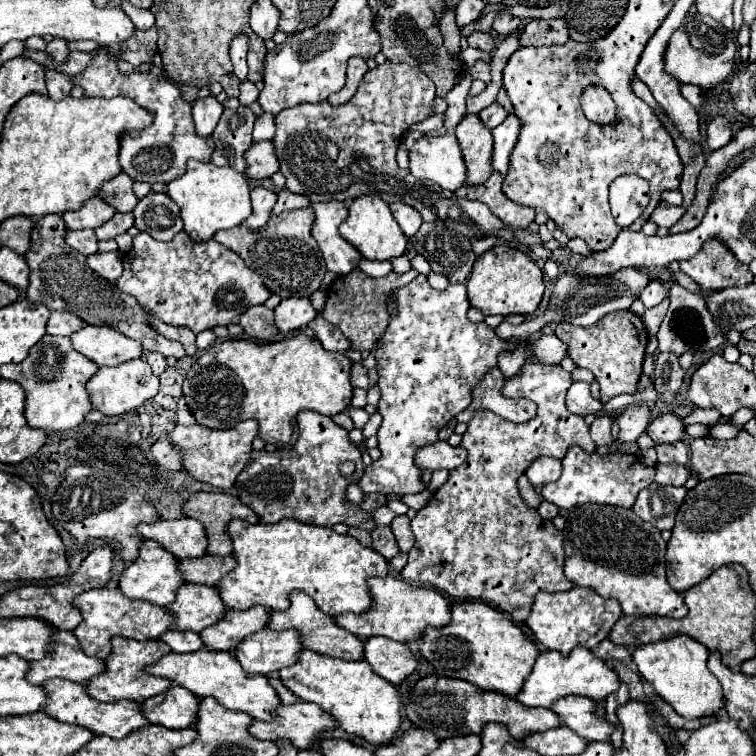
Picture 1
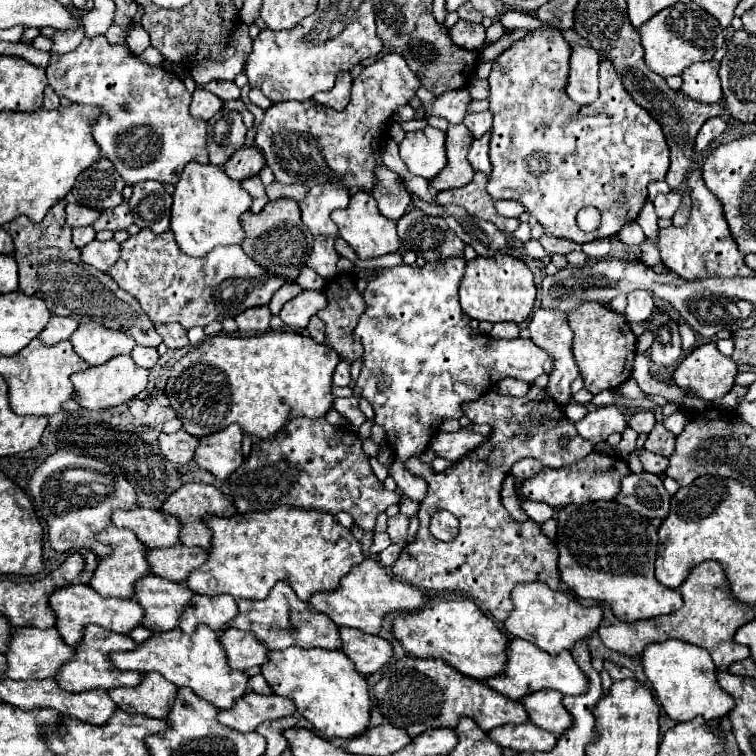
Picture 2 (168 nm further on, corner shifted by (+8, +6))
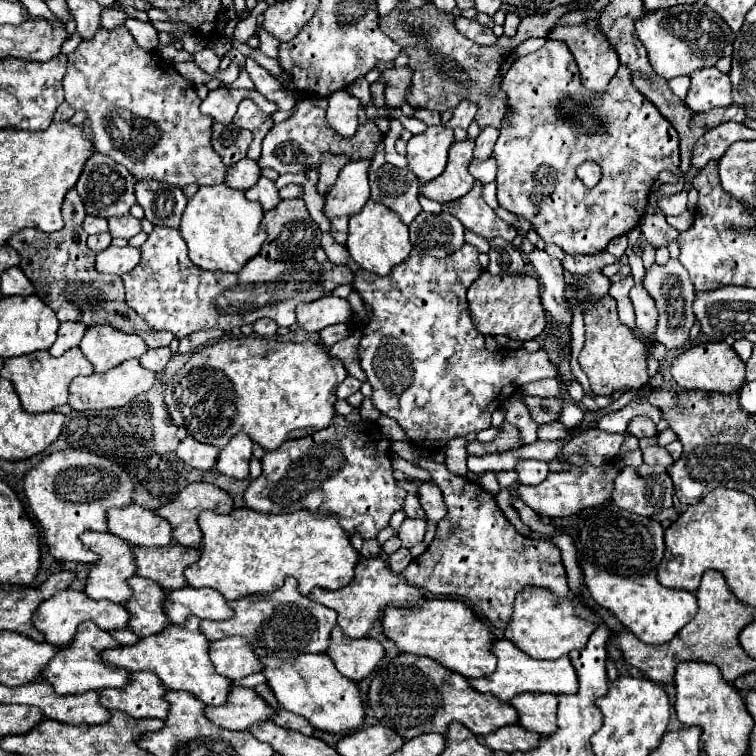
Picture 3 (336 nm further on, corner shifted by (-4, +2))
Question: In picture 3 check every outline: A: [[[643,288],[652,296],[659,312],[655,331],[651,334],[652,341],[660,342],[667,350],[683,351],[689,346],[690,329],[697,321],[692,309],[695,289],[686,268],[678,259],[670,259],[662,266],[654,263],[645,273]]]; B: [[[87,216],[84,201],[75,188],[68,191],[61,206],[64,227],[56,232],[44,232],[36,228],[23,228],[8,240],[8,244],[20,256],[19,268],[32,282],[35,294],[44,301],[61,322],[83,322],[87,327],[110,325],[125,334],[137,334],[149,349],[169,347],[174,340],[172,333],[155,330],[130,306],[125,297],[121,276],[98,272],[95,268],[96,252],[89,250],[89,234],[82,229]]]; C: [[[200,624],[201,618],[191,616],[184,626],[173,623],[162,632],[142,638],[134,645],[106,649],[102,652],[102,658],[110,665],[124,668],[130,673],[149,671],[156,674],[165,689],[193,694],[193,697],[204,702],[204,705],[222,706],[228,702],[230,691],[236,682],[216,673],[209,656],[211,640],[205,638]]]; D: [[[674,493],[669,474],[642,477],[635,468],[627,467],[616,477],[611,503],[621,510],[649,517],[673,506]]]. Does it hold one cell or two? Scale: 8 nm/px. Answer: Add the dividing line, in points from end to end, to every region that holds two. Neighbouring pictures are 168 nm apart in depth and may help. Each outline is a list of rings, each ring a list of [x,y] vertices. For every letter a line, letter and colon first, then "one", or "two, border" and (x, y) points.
A: one
B: one
C: one
D: one

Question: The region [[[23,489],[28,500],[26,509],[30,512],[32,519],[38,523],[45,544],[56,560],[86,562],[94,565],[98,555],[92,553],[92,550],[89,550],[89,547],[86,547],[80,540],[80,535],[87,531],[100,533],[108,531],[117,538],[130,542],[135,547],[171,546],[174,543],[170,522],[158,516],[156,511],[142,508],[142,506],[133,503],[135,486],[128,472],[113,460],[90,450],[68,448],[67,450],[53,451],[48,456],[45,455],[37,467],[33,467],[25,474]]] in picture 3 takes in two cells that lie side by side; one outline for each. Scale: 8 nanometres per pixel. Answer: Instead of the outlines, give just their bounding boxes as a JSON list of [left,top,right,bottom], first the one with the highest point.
[[23,448,134,565],[107,503,172,546]]

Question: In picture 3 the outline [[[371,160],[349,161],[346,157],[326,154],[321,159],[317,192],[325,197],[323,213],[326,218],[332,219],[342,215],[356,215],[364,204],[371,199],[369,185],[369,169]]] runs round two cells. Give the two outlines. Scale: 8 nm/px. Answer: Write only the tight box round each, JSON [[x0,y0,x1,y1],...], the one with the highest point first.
[[317,154,349,197],[323,160,371,219]]

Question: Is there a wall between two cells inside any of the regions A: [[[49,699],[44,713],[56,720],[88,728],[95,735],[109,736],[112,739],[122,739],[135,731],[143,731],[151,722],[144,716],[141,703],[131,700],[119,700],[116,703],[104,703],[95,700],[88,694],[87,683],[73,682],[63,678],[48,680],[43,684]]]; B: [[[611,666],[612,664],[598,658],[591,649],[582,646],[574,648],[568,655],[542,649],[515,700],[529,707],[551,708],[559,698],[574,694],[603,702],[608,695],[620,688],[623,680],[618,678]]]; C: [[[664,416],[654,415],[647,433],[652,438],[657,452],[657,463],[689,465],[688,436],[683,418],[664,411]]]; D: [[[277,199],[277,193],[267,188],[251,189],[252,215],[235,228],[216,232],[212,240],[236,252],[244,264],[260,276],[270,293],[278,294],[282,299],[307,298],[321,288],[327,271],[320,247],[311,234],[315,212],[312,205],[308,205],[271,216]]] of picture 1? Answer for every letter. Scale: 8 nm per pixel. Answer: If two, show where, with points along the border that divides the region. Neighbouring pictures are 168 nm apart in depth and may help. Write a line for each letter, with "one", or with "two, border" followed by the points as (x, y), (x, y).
A: one
B: one
C: two, border (685, 441), (681, 440), (674, 443), (655, 445)
D: two, border (271, 216), (264, 225), (255, 229), (241, 225)

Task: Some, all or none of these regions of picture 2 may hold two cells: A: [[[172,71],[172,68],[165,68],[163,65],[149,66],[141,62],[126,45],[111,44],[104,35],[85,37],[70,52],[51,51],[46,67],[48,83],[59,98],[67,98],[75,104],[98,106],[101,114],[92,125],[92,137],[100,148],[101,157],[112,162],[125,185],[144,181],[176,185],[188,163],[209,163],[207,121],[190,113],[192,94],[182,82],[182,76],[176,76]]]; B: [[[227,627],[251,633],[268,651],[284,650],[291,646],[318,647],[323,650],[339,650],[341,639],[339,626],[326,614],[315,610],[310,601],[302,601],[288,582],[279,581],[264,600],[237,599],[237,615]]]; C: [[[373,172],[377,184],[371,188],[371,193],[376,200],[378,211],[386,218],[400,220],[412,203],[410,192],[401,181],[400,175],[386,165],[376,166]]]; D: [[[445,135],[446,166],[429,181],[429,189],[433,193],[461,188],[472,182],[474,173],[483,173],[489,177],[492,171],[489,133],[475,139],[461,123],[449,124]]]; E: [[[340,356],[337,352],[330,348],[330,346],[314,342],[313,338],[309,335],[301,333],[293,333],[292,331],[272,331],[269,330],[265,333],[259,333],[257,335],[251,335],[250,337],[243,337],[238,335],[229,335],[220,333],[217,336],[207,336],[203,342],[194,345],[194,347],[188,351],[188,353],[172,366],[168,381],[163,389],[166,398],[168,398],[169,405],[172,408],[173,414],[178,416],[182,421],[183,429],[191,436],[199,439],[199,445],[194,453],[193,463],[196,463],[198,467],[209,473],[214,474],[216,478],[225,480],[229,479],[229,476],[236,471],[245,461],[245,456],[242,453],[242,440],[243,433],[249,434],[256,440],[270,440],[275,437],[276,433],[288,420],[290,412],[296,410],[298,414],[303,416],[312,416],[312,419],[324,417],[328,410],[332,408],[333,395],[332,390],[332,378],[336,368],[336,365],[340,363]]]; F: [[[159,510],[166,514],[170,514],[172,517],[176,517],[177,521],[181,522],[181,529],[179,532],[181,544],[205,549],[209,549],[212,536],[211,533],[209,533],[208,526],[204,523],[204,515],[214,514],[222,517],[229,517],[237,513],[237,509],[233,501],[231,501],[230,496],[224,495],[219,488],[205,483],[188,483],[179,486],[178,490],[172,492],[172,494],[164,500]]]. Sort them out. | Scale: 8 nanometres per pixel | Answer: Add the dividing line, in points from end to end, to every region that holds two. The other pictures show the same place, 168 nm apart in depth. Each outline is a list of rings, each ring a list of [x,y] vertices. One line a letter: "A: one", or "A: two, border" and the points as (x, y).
A: one
B: one
C: one
D: two, border (475, 139), (468, 146), (466, 154), (468, 164), (474, 172)
E: two, border (243, 432), (240, 426), (234, 422), (199, 439)
F: one

